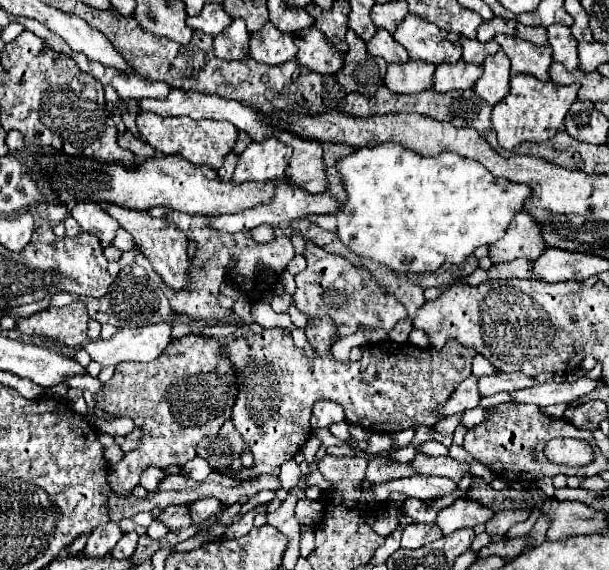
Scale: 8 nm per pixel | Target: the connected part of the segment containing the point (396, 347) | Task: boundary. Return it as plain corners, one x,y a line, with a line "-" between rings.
330,316
310,318
306,336
318,354
316,358
306,358
304,352
292,344
292,338
278,328
264,330
250,338
236,338
228,344
228,356
236,362
240,382
232,422
254,456
252,468
243,468
238,473
228,468
230,478
244,482
264,474
278,476
280,466
292,460
310,438
310,410
306,408
312,408
320,398
338,402
348,422
368,432
392,434
420,424
434,428
444,418
438,414
438,408
444,406
456,386
472,374
472,358
478,354
474,348
462,346
456,340
448,340
440,350
420,350
408,342
396,344
388,340
384,344
366,344
358,362
338,362
330,352
338,340
336,324

